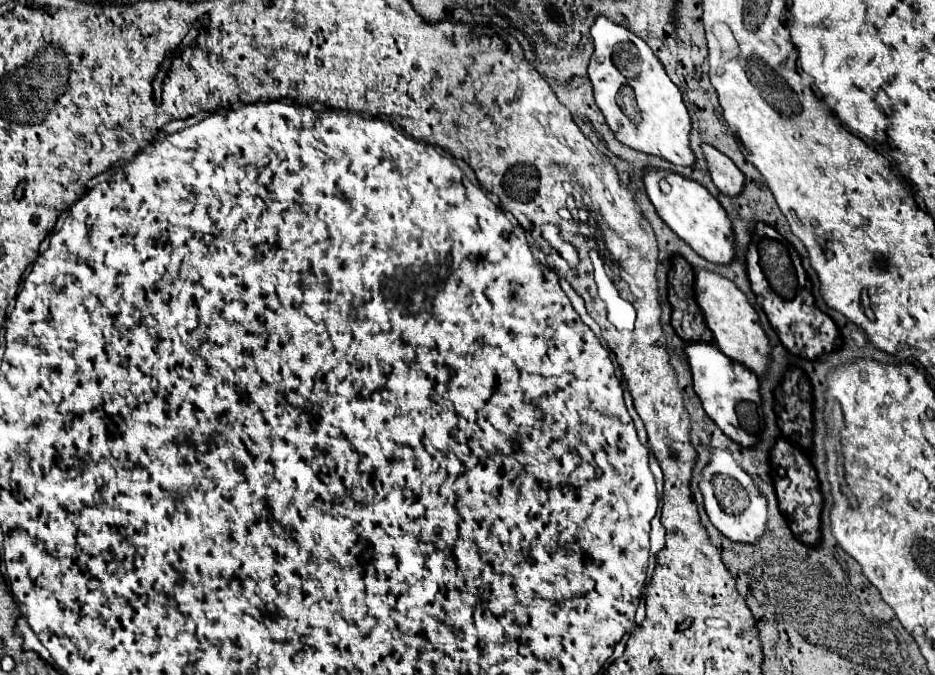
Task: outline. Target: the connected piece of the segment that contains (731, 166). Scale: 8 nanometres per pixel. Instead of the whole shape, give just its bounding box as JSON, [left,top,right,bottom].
[701,143,745,197]

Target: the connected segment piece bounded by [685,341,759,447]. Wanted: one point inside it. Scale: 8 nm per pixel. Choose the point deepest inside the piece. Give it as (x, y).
(720, 382)

